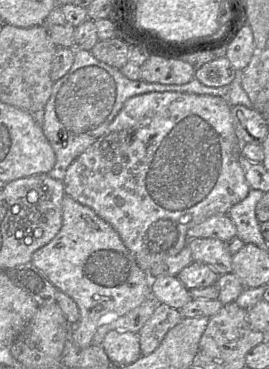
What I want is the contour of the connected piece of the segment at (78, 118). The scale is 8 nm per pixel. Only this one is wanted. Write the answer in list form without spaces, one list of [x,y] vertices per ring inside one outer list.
[[[77,47],[74,48],[74,61],[71,68],[62,78],[54,82],[51,95],[42,111],[41,126],[56,155],[55,165],[47,174],[53,179],[62,181],[70,164],[104,133],[126,100],[133,96],[148,92],[168,91],[220,96],[225,97],[231,106],[243,105],[247,108],[253,108],[253,103],[242,87],[242,71],[236,70],[236,75],[230,85],[217,88],[205,86],[196,78],[193,78],[188,83],[181,85],[148,83],[141,79],[130,80],[122,74],[120,69],[111,67],[104,62],[97,60],[89,50]]]

